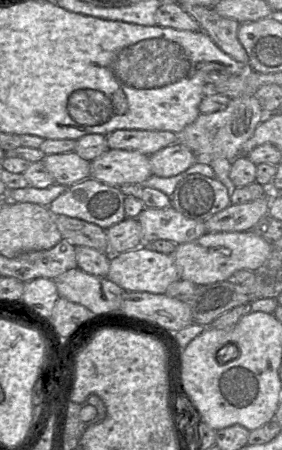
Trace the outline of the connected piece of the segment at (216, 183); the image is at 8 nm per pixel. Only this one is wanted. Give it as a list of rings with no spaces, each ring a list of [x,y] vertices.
[[[196,173],[177,184],[171,206],[188,218],[205,221],[231,204],[230,192],[216,177]]]

